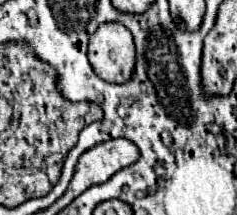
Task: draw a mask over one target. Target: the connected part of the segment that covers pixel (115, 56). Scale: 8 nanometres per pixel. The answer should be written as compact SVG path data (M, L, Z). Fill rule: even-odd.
M119 23L99 25L89 41L89 63L103 81L117 85L129 81L135 69L135 45L131 33Z

